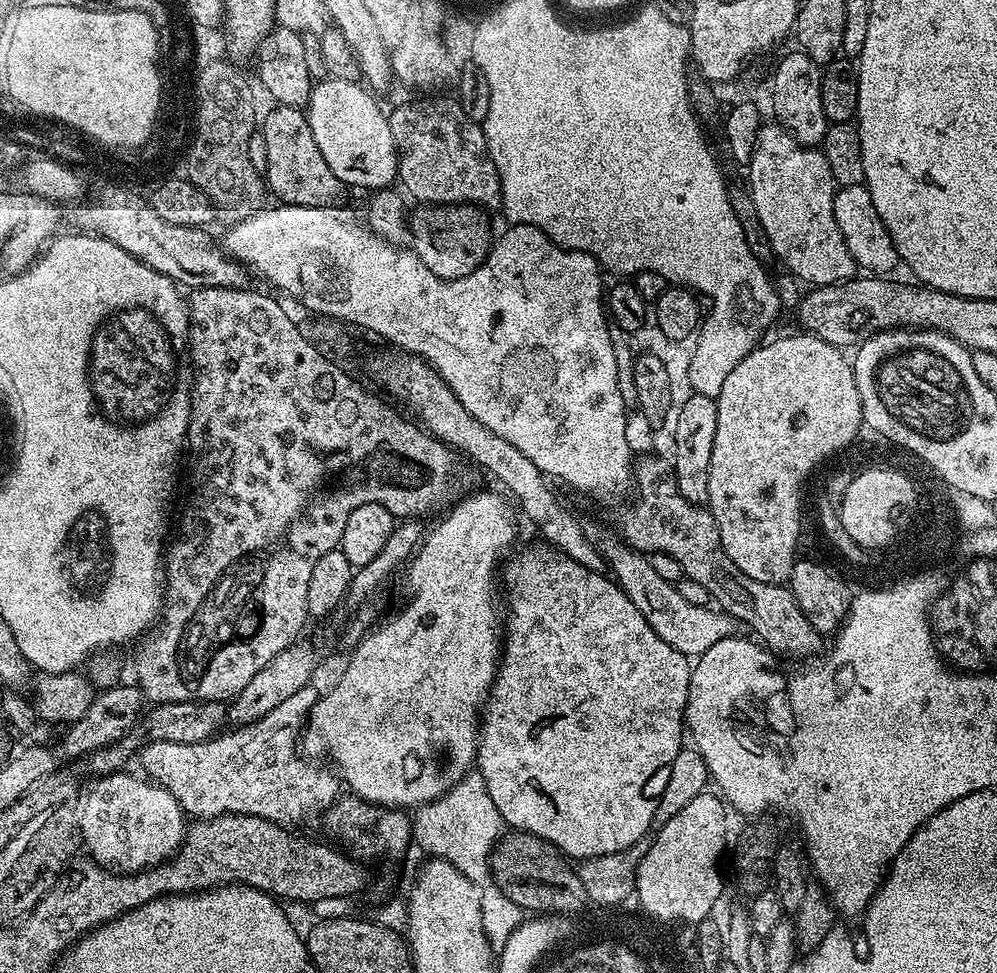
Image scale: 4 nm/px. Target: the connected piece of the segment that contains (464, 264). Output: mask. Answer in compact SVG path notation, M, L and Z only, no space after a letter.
M425 204L410 216L412 251L422 258L426 270L443 280L462 278L485 260L494 243L492 224L483 207L475 204Z

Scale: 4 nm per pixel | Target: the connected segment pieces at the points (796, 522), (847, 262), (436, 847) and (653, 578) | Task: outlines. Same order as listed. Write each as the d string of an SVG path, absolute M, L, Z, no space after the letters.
M799 334L800 336L784 336L781 340L772 340L761 343L734 370L730 370L726 382L722 382L722 390L716 397L716 409L718 410L718 430L714 434L714 454L710 454L710 482L708 483L708 503L706 505L712 513L714 522L718 526L718 534L730 562L738 566L750 578L767 584L784 584L790 578L792 567L796 565L798 553L796 547L800 544L800 512L802 506L797 501L797 485L800 485L801 477L825 456L825 453L849 440L852 433L856 431L859 405L857 404L856 390L852 388L852 377L848 375L848 368L845 367L849 359L841 349L835 348L830 342L811 334Z
M761 123L758 130L756 145L746 165L746 187L752 193L759 221L766 230L777 261L781 265L784 263L797 281L805 280L808 286L841 284L853 279L858 269L842 238L842 230L838 230L838 222L834 222L834 198L838 185L830 174L830 162L826 162L819 147L799 144L779 123L771 123Z
M478 770L466 773L460 783L439 800L419 805L412 820L412 839L415 847L428 852L424 854L429 857L450 862L482 890L482 930L486 930L486 938L496 950L506 946L510 934L519 928L522 921L520 907L504 896L499 886L493 883L490 861L501 839L500 831L505 831L505 828L498 806L494 806L494 798L490 798L490 790L486 790L486 782Z
M604 524L598 525L596 532L594 531L594 543L603 554L605 565L610 572L612 570L613 579L641 611L650 628L684 656L698 658L714 646L715 642L720 642L722 638L741 635L745 631L742 621L727 612L712 606L695 606L683 598L679 587L659 577L648 556L625 543L617 531L615 533Z

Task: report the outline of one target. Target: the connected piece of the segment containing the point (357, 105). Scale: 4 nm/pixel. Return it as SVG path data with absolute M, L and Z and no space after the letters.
M325 78L313 83L306 115L310 134L314 134L314 142L318 142L322 158L326 158L326 166L334 170L341 185L384 190L398 180L396 147L385 109L380 109L379 102L371 95L375 96L355 80Z

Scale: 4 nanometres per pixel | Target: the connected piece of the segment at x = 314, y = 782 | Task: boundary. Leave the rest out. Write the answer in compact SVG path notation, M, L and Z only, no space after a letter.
M310 683L302 690L296 691L290 698L286 698L282 706L270 710L270 714L266 714L262 719L243 727L233 727L231 729L233 732L221 731L201 744L179 744L161 740L148 742L140 749L138 761L140 760L141 766L145 768L143 771L155 783L168 788L174 794L174 798L184 807L189 817L207 818L226 814L246 814L266 818L275 824L301 826L304 815L308 815L308 812L314 813L316 808L324 807L328 800L342 792L341 781L331 767L328 769L319 768L316 764L300 764L301 753L298 751L298 741L301 739L308 712L316 705L318 699L316 687L315 683Z

